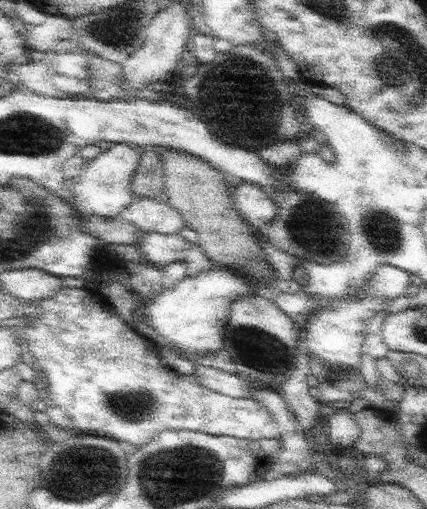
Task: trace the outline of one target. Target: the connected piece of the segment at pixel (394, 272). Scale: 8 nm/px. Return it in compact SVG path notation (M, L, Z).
M387 264L377 267L370 280L373 292L389 300L405 295L409 286L411 286L410 274L401 268Z

